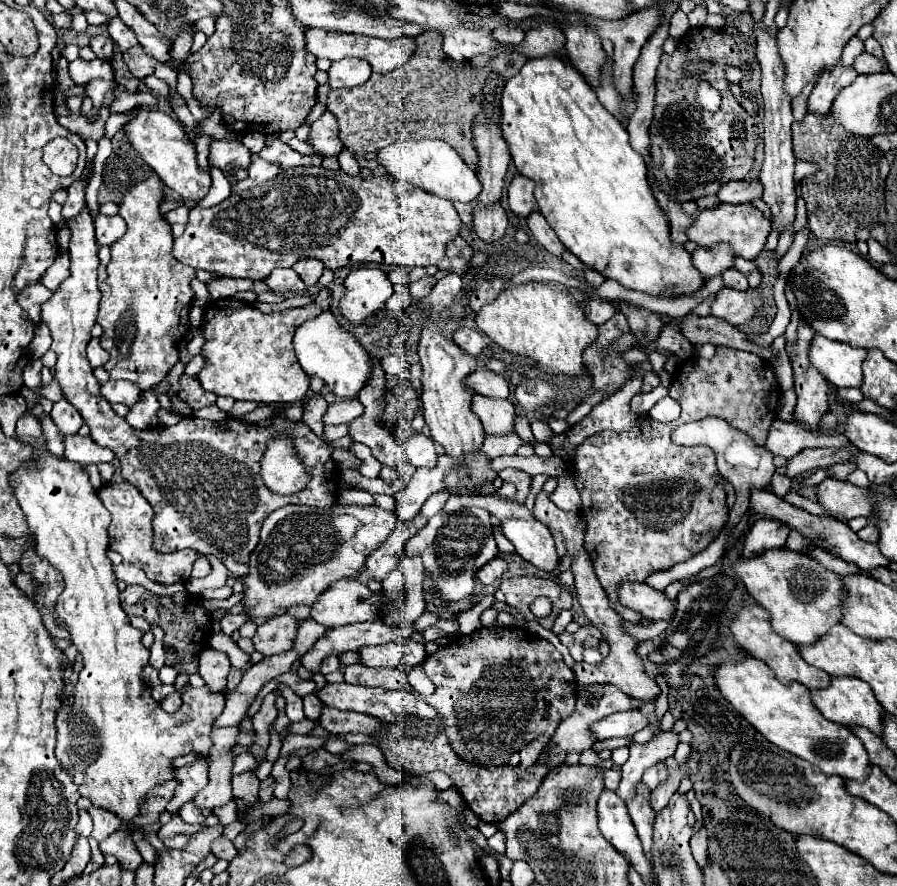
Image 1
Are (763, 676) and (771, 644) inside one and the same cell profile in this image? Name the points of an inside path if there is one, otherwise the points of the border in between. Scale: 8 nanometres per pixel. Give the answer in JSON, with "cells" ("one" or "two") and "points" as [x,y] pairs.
{"cells":"two","points":[[747,655],[764,661],[776,673],[781,683],[788,686],[794,683],[801,684],[804,685],[804,688],[810,690]]}

